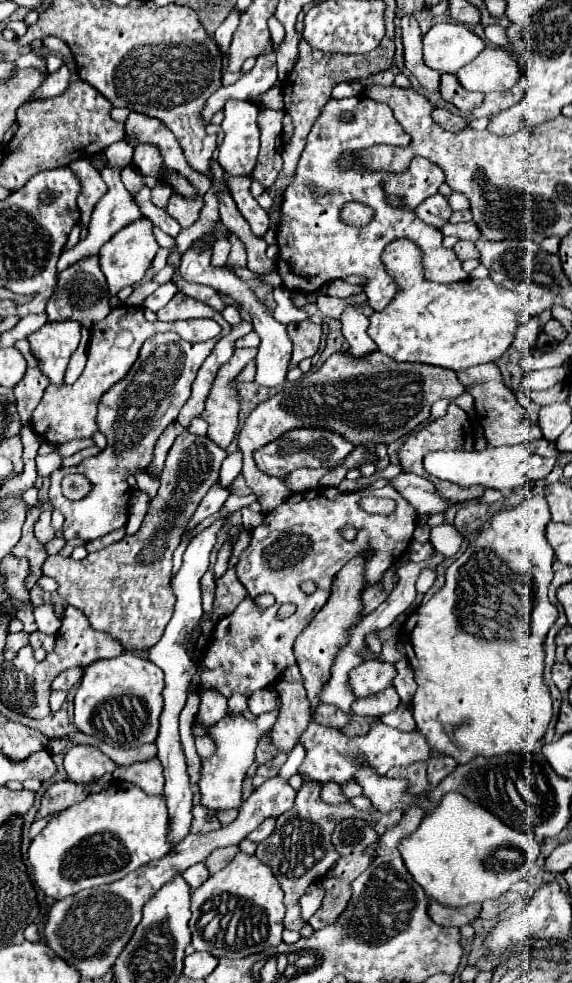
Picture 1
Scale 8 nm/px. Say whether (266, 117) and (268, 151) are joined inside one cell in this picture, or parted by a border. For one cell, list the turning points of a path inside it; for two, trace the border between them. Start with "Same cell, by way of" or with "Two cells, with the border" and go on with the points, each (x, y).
Same cell, by way of (268, 134)

